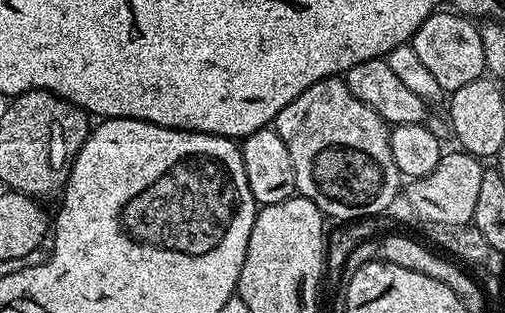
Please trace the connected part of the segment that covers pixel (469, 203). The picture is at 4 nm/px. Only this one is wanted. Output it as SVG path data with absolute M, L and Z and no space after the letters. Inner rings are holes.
M458 148L452 150L452 154L451 151L444 153L437 168L429 176L416 178L410 183L411 191L408 192L407 198L411 201L416 216L424 223L437 221L465 225L475 217L477 195L481 193L481 180L485 173L484 163Z

